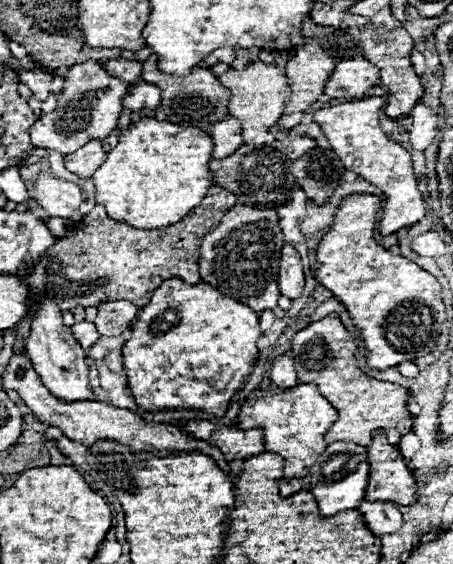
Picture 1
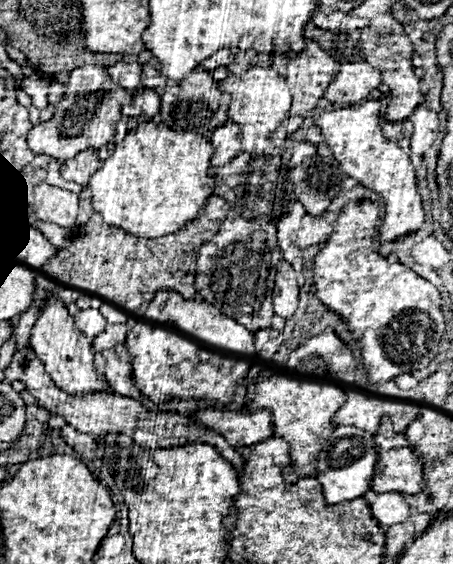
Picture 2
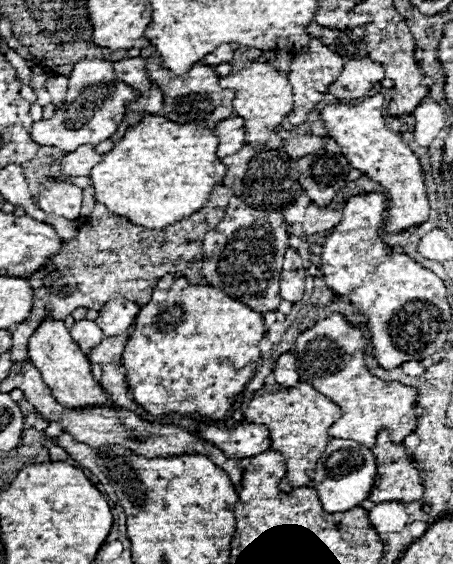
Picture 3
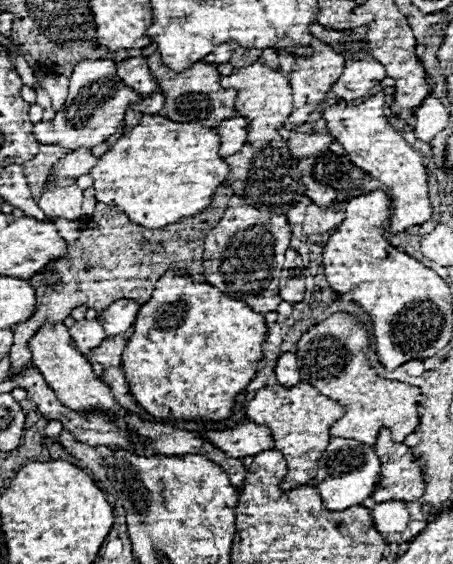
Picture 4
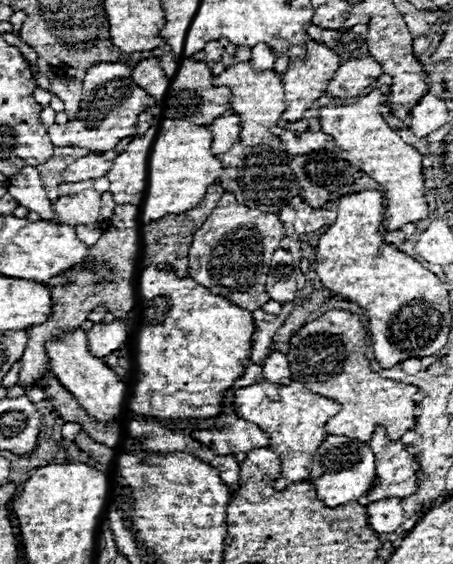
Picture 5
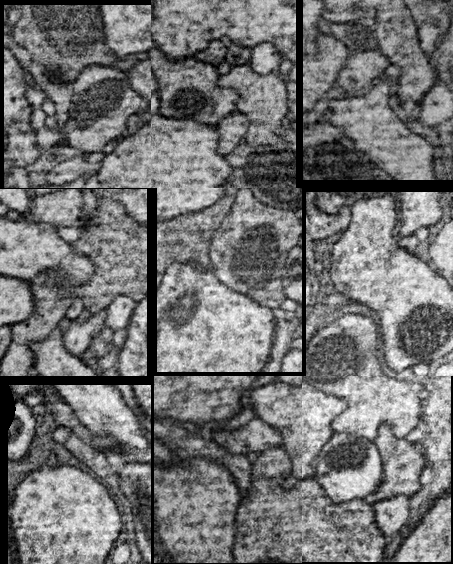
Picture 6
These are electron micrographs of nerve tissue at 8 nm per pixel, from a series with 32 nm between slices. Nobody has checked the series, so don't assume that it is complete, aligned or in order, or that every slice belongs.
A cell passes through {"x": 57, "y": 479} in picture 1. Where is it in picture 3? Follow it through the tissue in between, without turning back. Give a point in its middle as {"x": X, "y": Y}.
{"x": 54, "y": 521}

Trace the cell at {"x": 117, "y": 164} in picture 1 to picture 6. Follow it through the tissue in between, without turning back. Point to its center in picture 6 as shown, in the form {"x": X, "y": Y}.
{"x": 161, "y": 168}

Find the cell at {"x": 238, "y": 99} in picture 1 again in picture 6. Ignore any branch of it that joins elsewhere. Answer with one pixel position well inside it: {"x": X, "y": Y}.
{"x": 263, "y": 98}

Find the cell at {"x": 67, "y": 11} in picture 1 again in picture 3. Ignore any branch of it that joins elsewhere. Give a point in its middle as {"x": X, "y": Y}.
{"x": 46, "y": 12}

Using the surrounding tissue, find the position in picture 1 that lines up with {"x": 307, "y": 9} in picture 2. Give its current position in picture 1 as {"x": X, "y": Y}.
{"x": 308, "y": 6}

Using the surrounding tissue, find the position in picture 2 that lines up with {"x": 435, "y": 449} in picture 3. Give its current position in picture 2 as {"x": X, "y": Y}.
{"x": 439, "y": 437}

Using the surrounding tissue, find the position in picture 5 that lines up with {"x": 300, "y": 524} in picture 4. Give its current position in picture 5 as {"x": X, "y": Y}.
{"x": 295, "y": 523}

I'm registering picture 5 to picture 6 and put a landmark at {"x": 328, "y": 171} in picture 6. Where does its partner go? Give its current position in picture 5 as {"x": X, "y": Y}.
{"x": 319, "y": 177}

